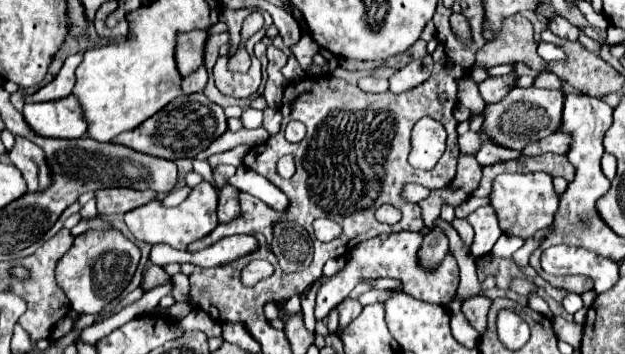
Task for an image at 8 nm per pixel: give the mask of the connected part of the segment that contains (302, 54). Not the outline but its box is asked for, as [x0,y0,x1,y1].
[291,33,319,77]

